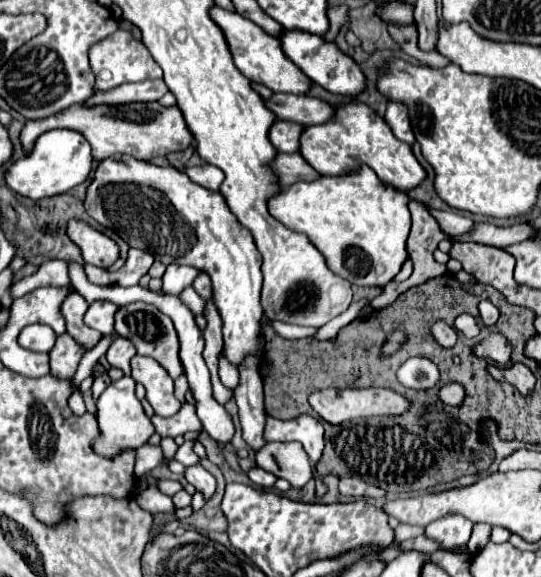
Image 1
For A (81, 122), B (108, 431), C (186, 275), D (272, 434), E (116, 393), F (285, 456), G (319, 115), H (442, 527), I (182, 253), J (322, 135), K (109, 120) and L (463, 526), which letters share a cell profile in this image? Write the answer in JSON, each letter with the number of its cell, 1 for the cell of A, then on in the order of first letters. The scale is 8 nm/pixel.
{"A":1,"B":2,"C":3,"D":4,"E":2,"F":5,"G":6,"H":7,"I":8,"J":9,"K":1,"L":7}

